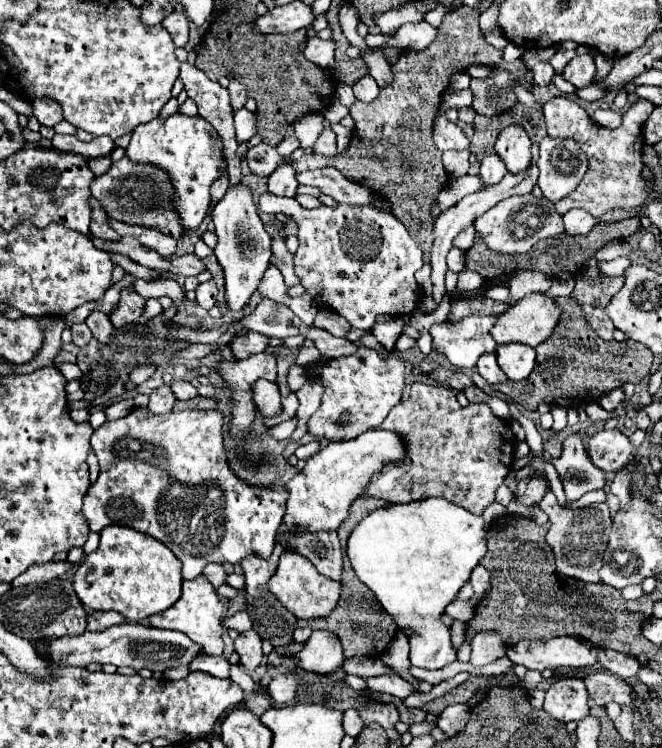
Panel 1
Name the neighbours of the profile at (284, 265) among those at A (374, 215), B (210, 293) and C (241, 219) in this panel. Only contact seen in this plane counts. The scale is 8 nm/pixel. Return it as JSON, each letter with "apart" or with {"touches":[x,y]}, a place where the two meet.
{"A":{"touches":[294,269]},"B":"apart","C":{"touches":[271,250]}}

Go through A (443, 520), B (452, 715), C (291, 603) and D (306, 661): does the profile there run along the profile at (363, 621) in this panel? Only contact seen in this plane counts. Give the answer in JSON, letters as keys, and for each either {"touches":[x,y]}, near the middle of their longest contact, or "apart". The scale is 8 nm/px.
{"A":{"touches":[371,590]},"B":"apart","C":{"touches":[333,607]},"D":{"touches":[336,637]}}

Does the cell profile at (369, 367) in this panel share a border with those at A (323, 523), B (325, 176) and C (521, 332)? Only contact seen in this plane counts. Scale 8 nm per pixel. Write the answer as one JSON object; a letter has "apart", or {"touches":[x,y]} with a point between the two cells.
{"A":{"touches":[352,438]},"B":"apart","C":"apart"}

